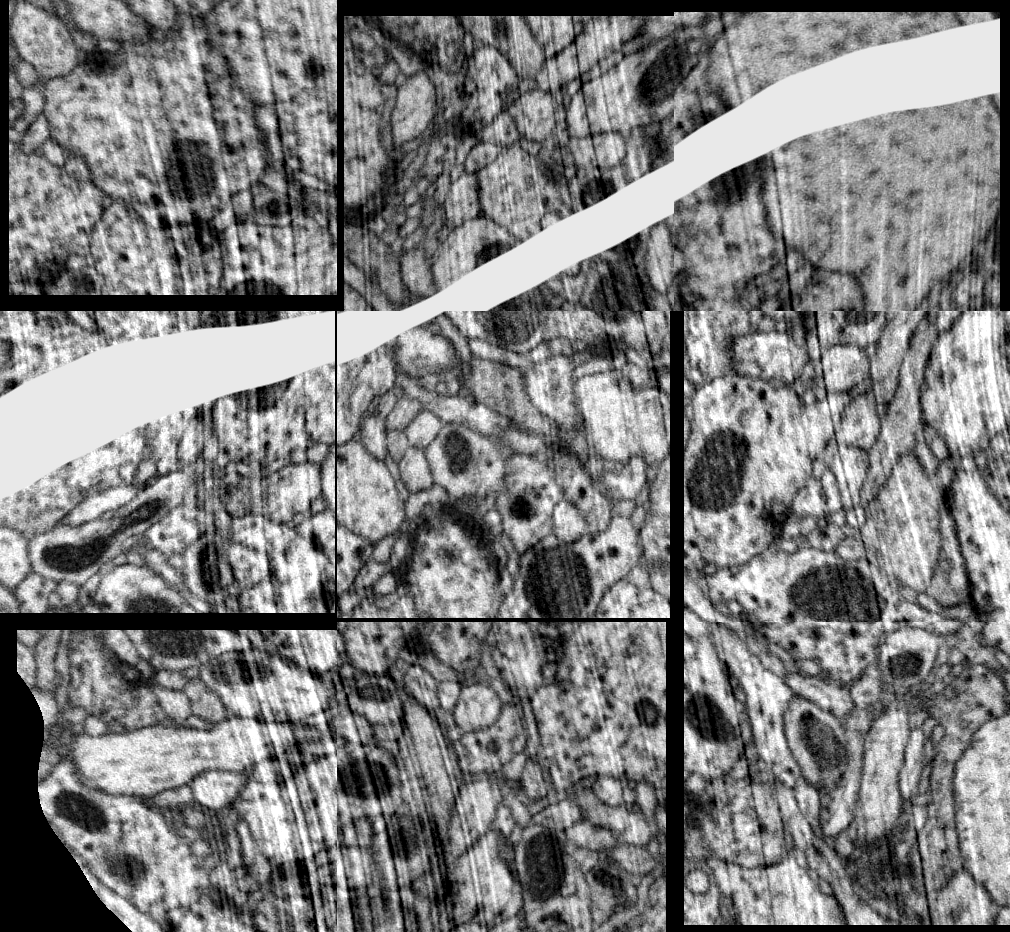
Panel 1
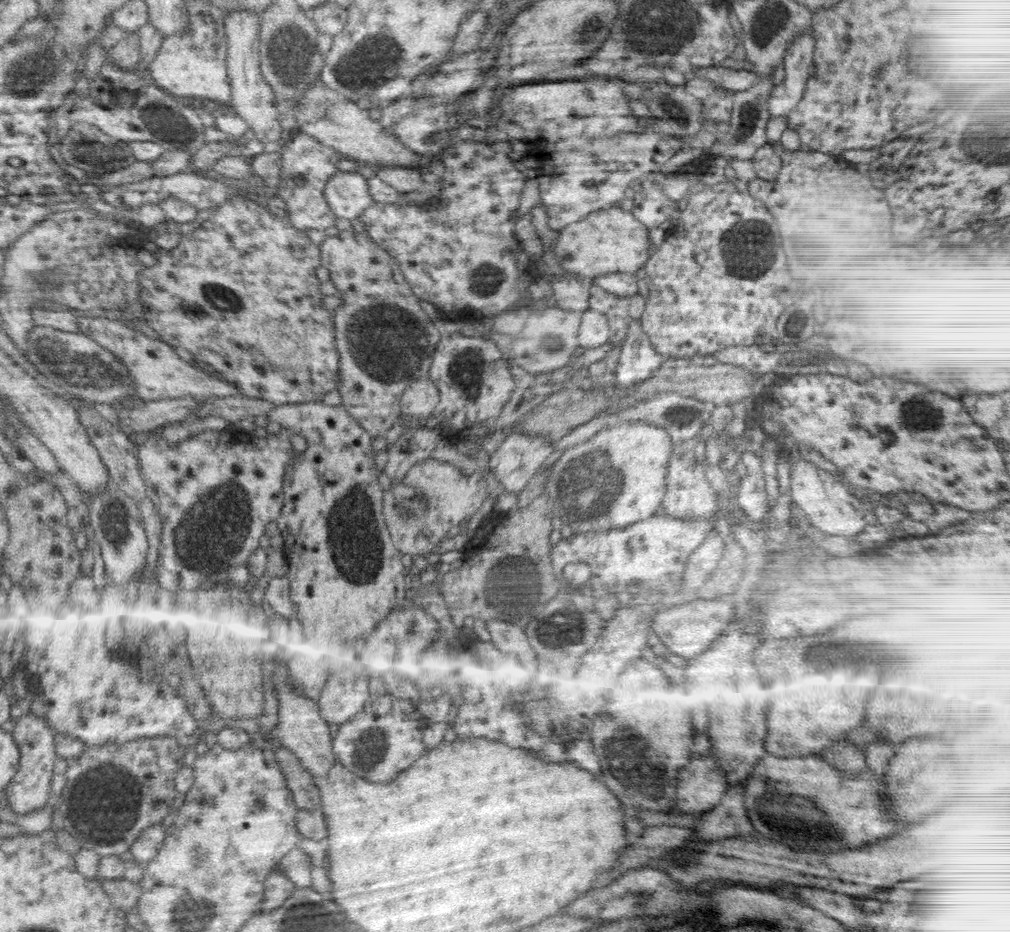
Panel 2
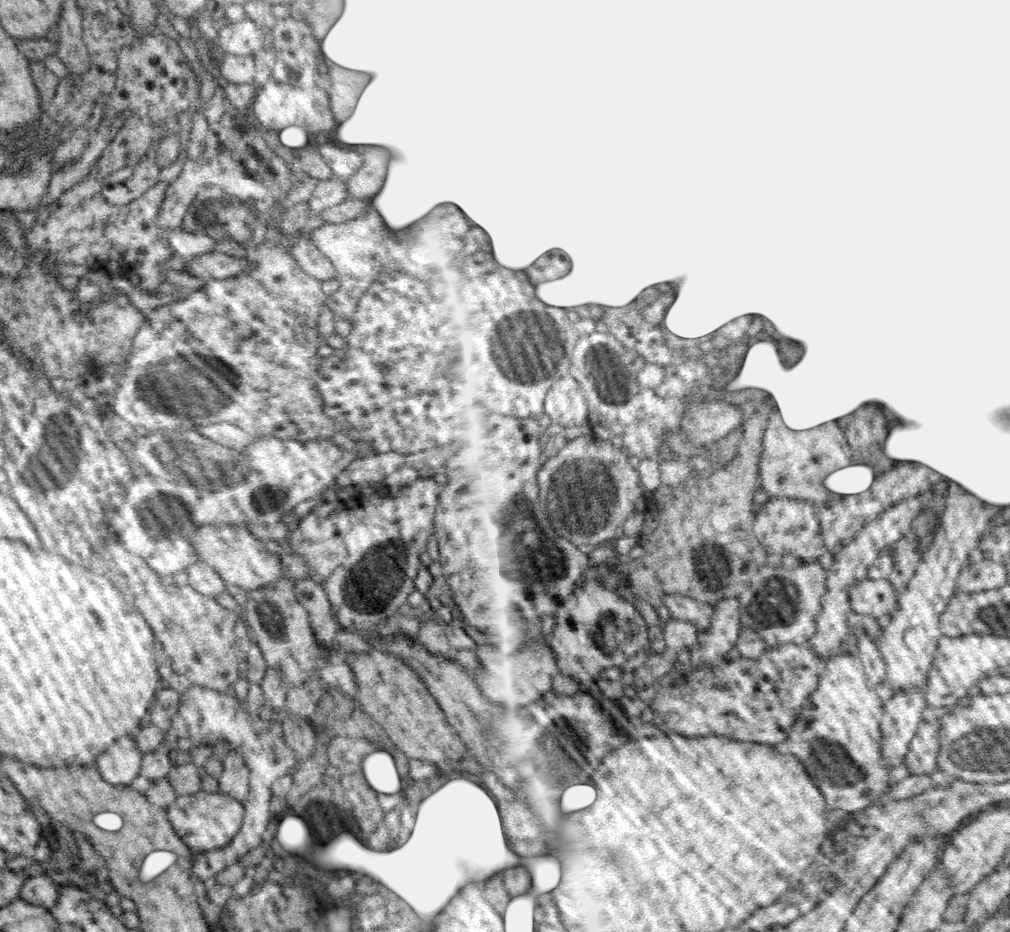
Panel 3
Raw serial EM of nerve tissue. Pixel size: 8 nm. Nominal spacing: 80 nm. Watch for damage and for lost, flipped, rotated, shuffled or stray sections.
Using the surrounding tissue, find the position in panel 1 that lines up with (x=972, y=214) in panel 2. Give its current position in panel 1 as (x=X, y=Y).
(x=29, y=163)

